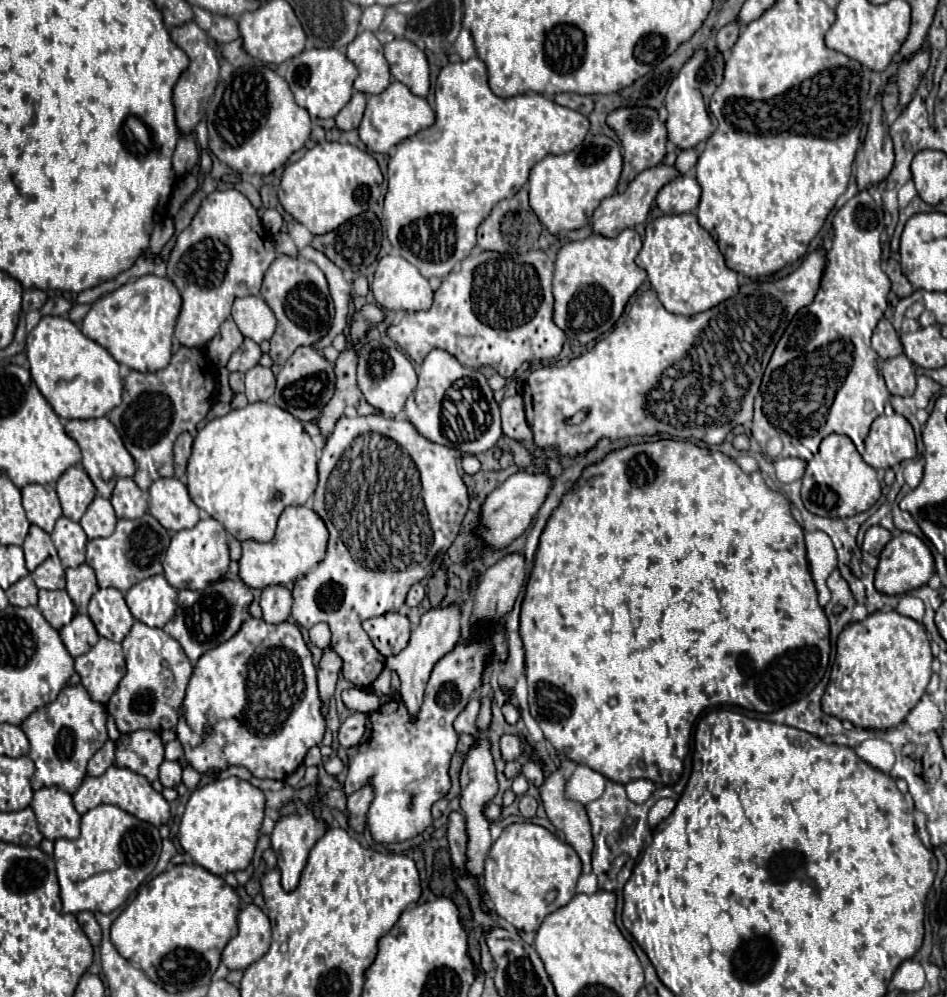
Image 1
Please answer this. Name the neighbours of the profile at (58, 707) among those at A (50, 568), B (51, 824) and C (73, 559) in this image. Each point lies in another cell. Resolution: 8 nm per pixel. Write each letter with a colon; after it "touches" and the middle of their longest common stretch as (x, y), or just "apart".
A: apart
B: touches (56, 787)
C: apart

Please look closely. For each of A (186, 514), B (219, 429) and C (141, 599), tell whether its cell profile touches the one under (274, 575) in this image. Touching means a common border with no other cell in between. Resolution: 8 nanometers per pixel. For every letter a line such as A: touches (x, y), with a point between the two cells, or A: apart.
A: apart
B: touches (276, 525)
C: apart

